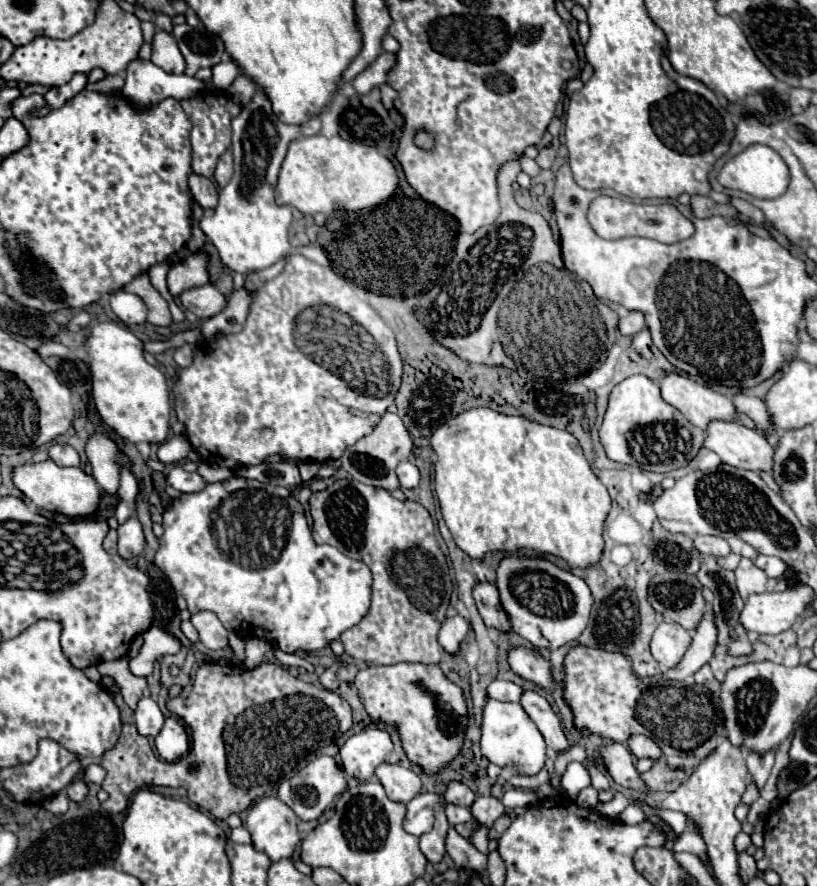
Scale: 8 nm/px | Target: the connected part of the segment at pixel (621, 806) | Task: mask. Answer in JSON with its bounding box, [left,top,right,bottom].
[595,792,629,818]

